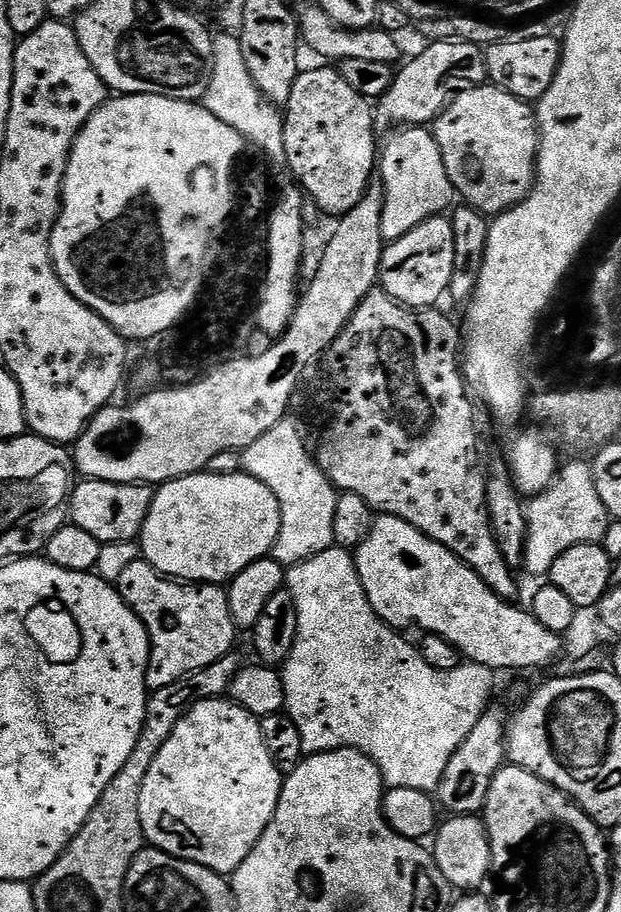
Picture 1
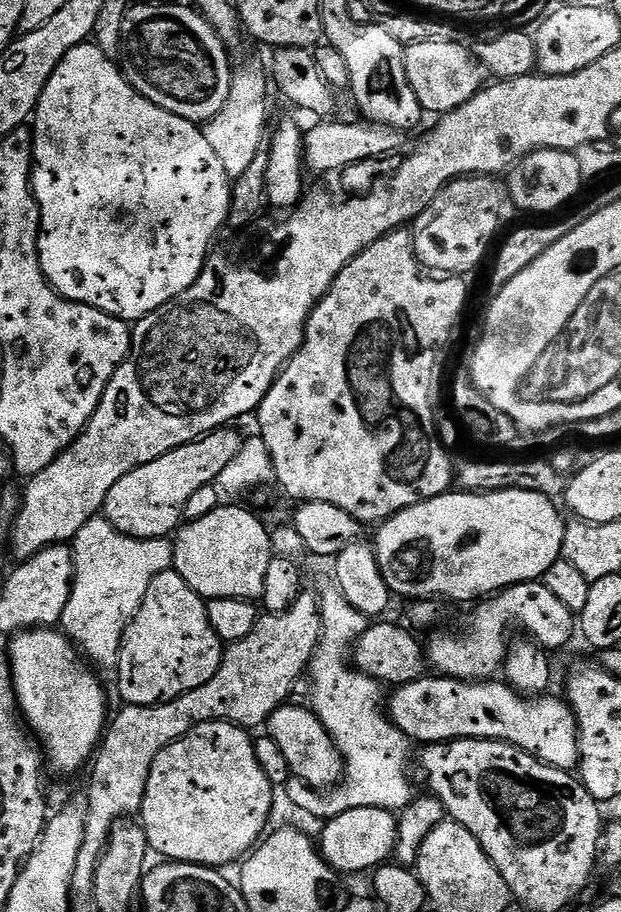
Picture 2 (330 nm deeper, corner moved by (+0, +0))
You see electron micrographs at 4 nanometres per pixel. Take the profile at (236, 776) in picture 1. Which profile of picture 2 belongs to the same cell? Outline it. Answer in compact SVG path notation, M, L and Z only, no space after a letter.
M215 720L196 725L187 736L160 751L146 782L138 820L146 830L149 849L165 861L224 866L220 864L232 864L247 857L261 843L264 827L272 816L272 792L273 784L262 774L258 758L254 758L253 737L237 724Z

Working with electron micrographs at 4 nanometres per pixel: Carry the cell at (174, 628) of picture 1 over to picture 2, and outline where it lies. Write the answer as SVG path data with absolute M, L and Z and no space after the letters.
M174 570L158 574L142 598L138 614L126 626L115 669L125 705L165 704L190 690L198 690L218 670L224 656L222 642L210 626L208 606Z

